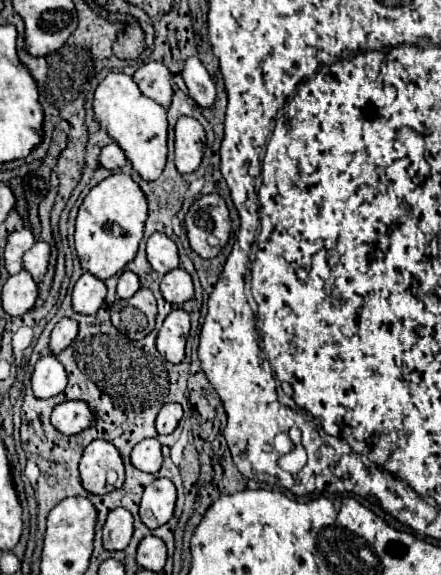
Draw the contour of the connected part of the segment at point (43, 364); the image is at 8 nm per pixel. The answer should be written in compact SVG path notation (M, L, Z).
M54 356L40 358L32 372L32 394L36 398L52 398L66 388L66 372Z

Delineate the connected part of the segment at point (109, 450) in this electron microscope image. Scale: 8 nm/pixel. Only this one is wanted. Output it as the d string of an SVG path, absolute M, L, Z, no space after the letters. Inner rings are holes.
M94 440L86 446L80 458L80 480L86 492L90 494L106 494L124 484L124 466L118 450L106 440ZM114 470L118 480L114 484L106 484L106 474Z

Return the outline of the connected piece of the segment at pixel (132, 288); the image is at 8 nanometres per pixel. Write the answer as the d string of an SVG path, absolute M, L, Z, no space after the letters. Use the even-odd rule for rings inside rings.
M122 272L118 278L118 286L116 286L116 296L118 298L130 298L136 290L140 288L140 280L134 272Z

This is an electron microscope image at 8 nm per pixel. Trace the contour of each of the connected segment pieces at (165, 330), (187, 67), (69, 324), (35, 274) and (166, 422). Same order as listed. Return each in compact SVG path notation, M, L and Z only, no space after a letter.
M174 308L160 332L158 332L158 338L156 338L156 350L172 364L178 364L182 362L184 358L184 346L186 346L186 336L188 336L188 330L190 330L190 316L180 310L180 308Z
M198 56L186 58L180 76L182 76L182 80L184 80L186 88L188 88L188 94L196 100L198 106L210 108L214 104L216 88L214 88L214 82L212 82L210 74L202 66L202 62L198 60Z
M62 318L54 326L54 330L50 334L50 350L52 350L52 354L58 354L66 346L70 346L70 342L76 338L76 334L78 334L78 322L74 322L72 318Z
M38 240L22 258L22 266L24 270L28 270L32 274L32 278L36 282L42 282L46 268L48 268L48 258L50 258L50 246L42 240Z
M164 404L156 416L156 432L158 434L172 434L182 418L180 404Z

